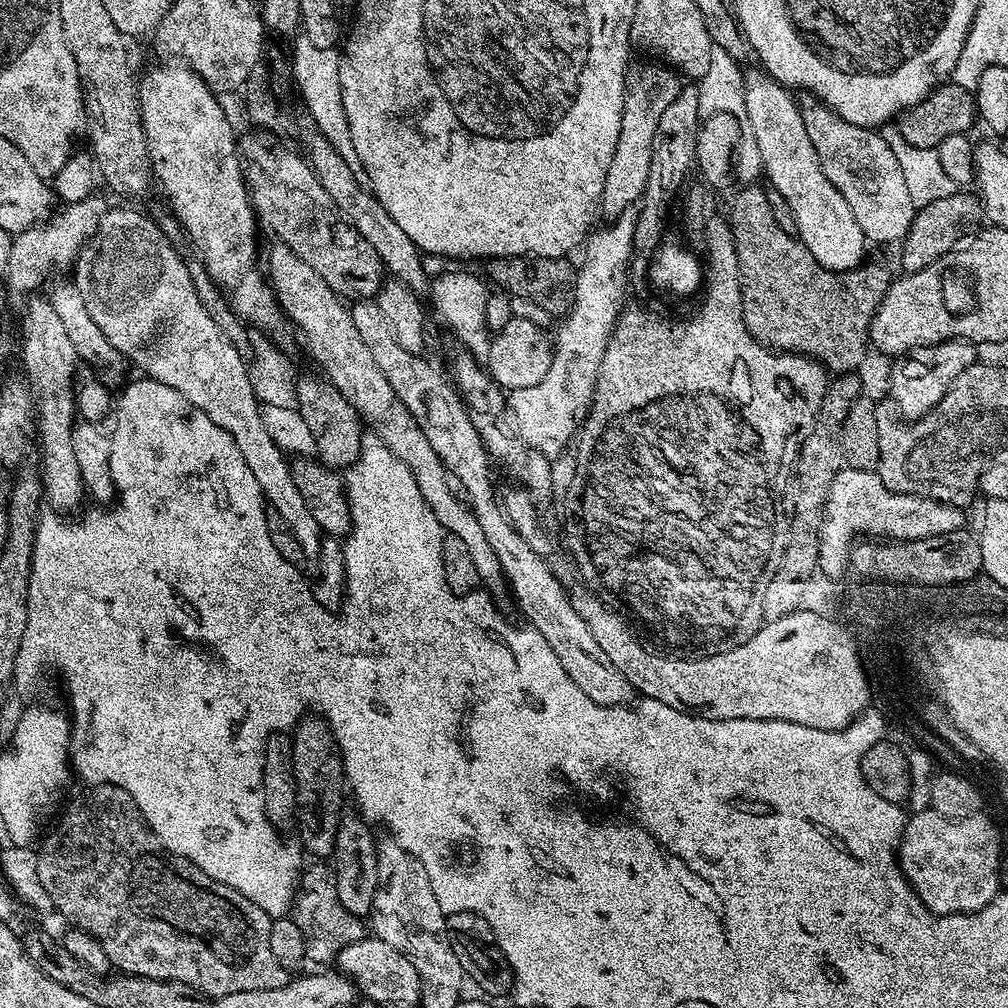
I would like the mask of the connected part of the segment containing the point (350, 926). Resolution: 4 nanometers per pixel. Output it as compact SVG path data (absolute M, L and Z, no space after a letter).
M312 862L312 865L305 867L301 871L296 889L296 898L294 901L294 919L298 924L299 930L302 930L302 938L305 942L305 954L309 961L316 963L313 965L324 966L327 960L335 961L339 957L342 950L346 950L346 946L350 946L354 942L362 940L366 936L366 924L363 919L354 914L350 914L350 910L346 910L346 906L342 906L342 902L338 902L338 886L336 885L336 874L331 867L324 862Z

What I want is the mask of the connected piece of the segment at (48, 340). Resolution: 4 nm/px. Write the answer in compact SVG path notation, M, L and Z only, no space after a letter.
M40 296L31 297L24 310L24 317L20 320L18 336L24 339L24 368L28 371L26 383L32 393L35 411L38 413L38 436L44 445L40 448L40 464L38 471L42 477L42 496L49 509L61 514L76 514L81 511L80 503L86 500L82 470L78 470L78 454L74 454L72 430L78 420L78 405L76 392L72 388L72 375L76 372L78 357L74 350L74 342L70 342L62 322L58 318L58 310L54 310L49 299L40 299Z

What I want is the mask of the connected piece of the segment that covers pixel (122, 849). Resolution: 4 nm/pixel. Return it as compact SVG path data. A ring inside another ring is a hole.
M94 784L83 790L85 792L65 810L64 817L56 824L56 829L48 837L45 835L39 841L39 844L41 843L40 853L36 856L34 871L38 874L38 882L42 882L42 886L46 890L51 907L53 909L56 907L60 912L64 912L68 908L68 916L73 920L71 923L77 929L86 931L90 937L101 944L105 954L109 956L109 962L113 969L131 976L145 976L148 979L173 980L184 983L208 998L209 996L219 998L226 994L242 994L242 990L274 990L278 986L288 984L290 972L278 964L278 959L274 958L274 953L270 950L270 930L273 917L267 916L262 909L254 906L254 902L250 902L250 898L238 894L238 890L234 890L222 882L214 882L214 878L210 878L210 874L206 874L202 870L198 870L198 866L194 866L191 858L179 856L166 850L166 846L162 846L162 842L154 834L154 830L150 830L146 818L142 818L140 807L134 802L134 798L130 798L130 794L126 794L126 790L113 784Z

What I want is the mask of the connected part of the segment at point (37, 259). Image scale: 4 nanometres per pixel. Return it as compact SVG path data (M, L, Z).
M93 194L82 198L82 202L74 202L73 204L64 204L63 207L51 217L50 222L45 222L35 228L26 230L25 232L17 232L11 237L12 245L8 248L8 257L4 260L4 280L9 293L28 292L27 294L39 293L39 288L44 283L47 285L55 272L64 272L73 267L76 263L76 256L88 243L88 239L93 236L98 230L98 226L102 222L102 218L108 213L110 204L109 201L103 200L99 194Z

